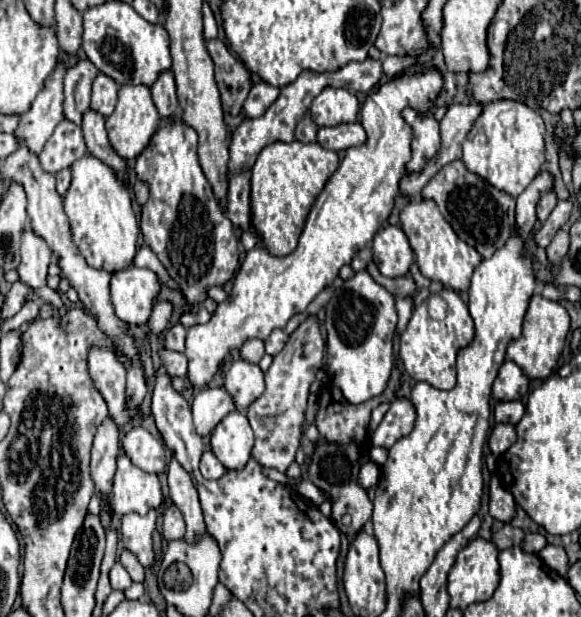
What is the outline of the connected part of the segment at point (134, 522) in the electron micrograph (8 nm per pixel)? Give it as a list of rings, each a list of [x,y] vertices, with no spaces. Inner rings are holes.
[[[129,512],[123,516],[121,536],[123,536],[123,548],[133,552],[141,566],[149,568],[153,564],[153,532],[157,526],[157,512],[147,512],[145,516]]]

